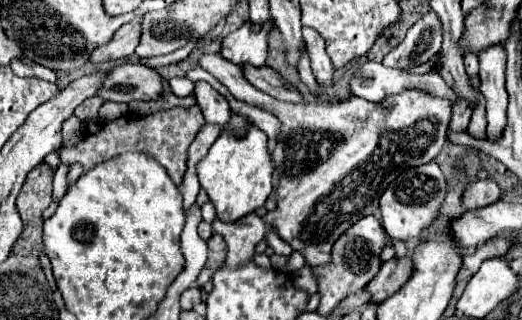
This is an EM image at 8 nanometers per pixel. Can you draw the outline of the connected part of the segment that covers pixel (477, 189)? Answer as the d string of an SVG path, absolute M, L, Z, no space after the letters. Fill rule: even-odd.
M470 181L462 193L464 209L478 209L500 199L500 187L494 181Z

